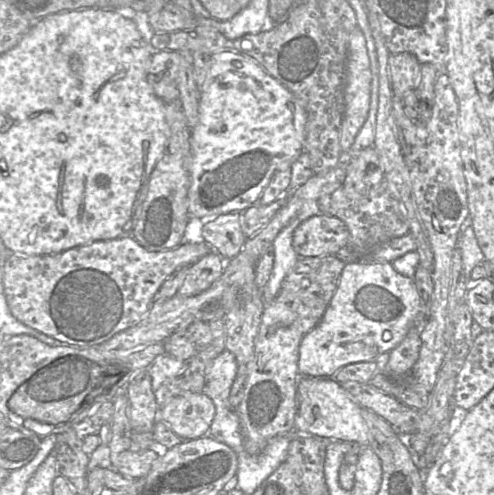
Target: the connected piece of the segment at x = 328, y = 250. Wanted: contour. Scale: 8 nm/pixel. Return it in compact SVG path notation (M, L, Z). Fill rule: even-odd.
M318 214L295 229L292 245L299 258L318 257L338 255L348 240L349 231L342 220Z

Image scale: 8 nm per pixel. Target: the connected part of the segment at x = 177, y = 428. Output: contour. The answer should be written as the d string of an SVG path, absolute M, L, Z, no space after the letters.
M184 393L172 397L159 407L158 420L162 420L185 441L208 435L214 416L215 405L207 395L203 393Z

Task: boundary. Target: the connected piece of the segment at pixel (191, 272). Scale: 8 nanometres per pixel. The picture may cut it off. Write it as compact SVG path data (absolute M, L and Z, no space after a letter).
M211 251L188 267L184 281L176 295L194 296L208 289L217 280L227 261L215 251Z

